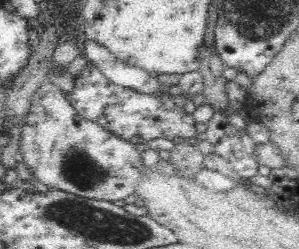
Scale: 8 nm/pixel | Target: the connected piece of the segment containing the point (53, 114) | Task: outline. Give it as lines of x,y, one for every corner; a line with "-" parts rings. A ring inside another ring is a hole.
46,81
36,90
24,120
19,151
35,180
50,189
108,202
124,200
136,190
143,167
140,151
99,123
81,118
56,83

